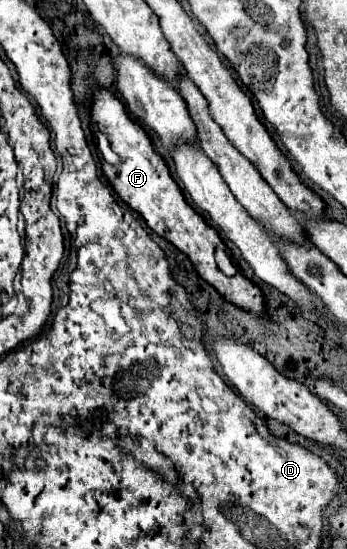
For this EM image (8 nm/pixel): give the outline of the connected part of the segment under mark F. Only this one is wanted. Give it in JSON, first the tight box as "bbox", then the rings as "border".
{"bbox":[91,84,264,314],"border":[[[98,84],[93,91],[91,116],[92,122],[98,124],[98,130],[108,136],[110,148],[122,158],[122,164],[118,166],[110,166],[106,162],[102,164],[102,172],[108,178],[110,186],[116,190],[116,194],[146,220],[148,228],[152,228],[158,236],[172,242],[178,250],[182,250],[190,258],[198,274],[210,286],[214,286],[226,300],[256,314],[264,312],[262,292],[248,278],[244,278],[240,270],[236,272],[236,276],[230,278],[218,268],[214,252],[218,246],[224,246],[220,236],[216,234],[214,228],[206,224],[206,220],[194,208],[188,206],[188,202],[182,196],[182,190],[170,176],[168,164],[162,160],[162,156],[156,154],[148,132],[128,116],[124,104],[112,92],[104,90]]]}

